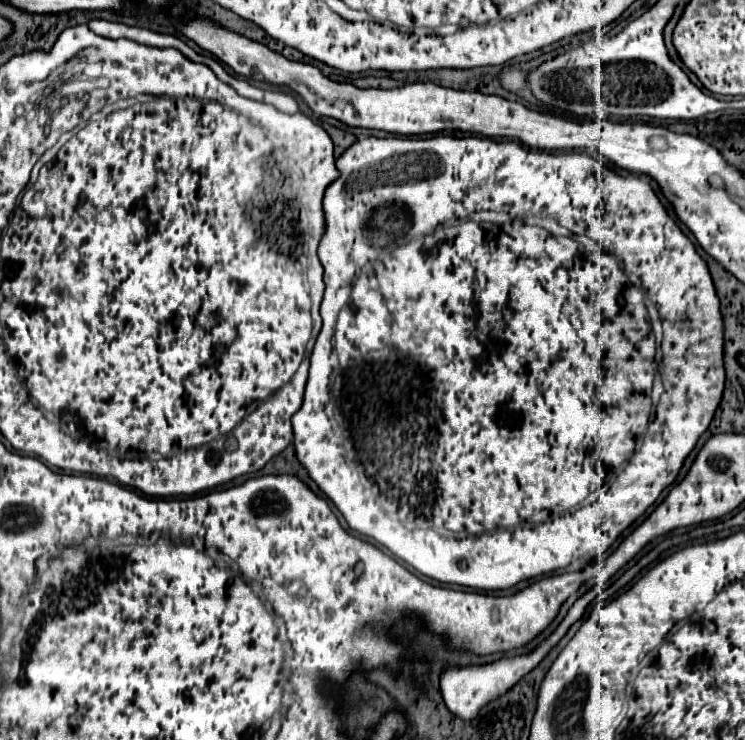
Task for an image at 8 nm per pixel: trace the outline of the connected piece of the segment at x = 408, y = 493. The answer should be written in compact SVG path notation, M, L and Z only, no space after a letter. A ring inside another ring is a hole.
M369 136L369 138L361 138L361 140L357 140L357 142L355 142L355 144L353 144L353 146L349 146L349 148L347 148L347 150L345 150L345 152L343 152L343 154L341 154L341 156L339 156L339 158L337 158L337 160L335 160L335 164L337 164L337 170L339 170L339 178L337 178L337 180L333 180L333 184L329 184L329 188L327 188L327 190L325 190L325 196L323 196L323 208L325 208L325 232L323 232L323 236L321 236L321 242L319 242L319 260L321 260L321 266L323 266L323 270L325 270L325 274L323 274L323 282L325 282L325 296L323 296L323 302L321 302L321 318L323 318L323 324L325 324L325 326L323 326L323 328L321 328L321 332L319 332L319 336L317 336L317 344L315 344L315 350L313 350L313 354L311 354L311 370L309 370L309 380L307 380L307 386L305 386L305 396L303 396L303 404L301 404L301 408L299 408L299 412L295 412L295 414L293 414L293 418L291 418L291 420L293 420L293 446L295 446L295 454L297 454L297 460L299 460L299 462L301 462L301 464L303 464L303 466L305 466L305 470L307 470L307 474L309 474L309 478L311 478L311 480L313 480L313 482L315 482L315 484L317 484L317 486L319 486L319 490L321 490L321 492L323 492L323 494L325 494L325 496L327 496L327 498L329 498L329 500L331 500L331 502L333 502L333 504L335 504L335 506L337 506L337 510L339 510L339 512L341 512L341 514L343 514L343 518L345 518L345 520L347 520L347 524L349 524L349 528L351 528L351 530L355 530L355 532L359 532L359 534L363 534L363 536L369 536L369 538L371 538L371 539L373 539L373 540L375 540L375 542L377 542L377 544L379 544L379 546L381 546L381 547L383 547L383 548L387 548L387 555L389 555L389 556L391 556L391 557L393 557L393 558L395 558L395 559L397 559L397 560L398 560L398 561L402 561L402 562L403 562L403 563L405 563L405 564L409 564L409 566L413 566L413 568L415 568L415 570L417 570L417 572L421 572L421 574L423 574L423 576L427 576L427 578L431 578L431 580L437 580L437 582L443 582L443 584L459 584L459 586L467 586L467 588L477 588L477 590L487 590L487 592L493 592L493 590L507 590L507 588L513 588L513 586L515 586L515 584L519 584L519 582L523 582L523 580L531 580L531 578L537 578L537 576L543 576L543 574L549 574L549 572L555 572L555 570L559 570L559 568L567 568L567 566L569 566L569 564L571 564L571 562L573 562L573 561L581 561L581 559L582 559L582 558L583 558L583 556L587 556L587 554L591 554L591 556L593 556L593 558L599 558L599 556L603 556L603 554L605 554L605 552L607 552L607 550L609 550L609 548L611 548L611 546L613 546L613 542L615 542L615 540L617 540L617 538L619 538L619 536L621 536L621 532L623 532L623 530L625 530L625 528L629 528L629 526L631 526L631 524L633 524L633 522L635 522L635 520L637 520L637 518L639 518L639 516L643 516L643 514L645 514L645 512L647 512L647 508L649 508L649 506L651 506L651 504L655 504L655 500L657 500L657 498L659 498L659 496L661 496L661 492L663 492L663 490L665 490L665 488L667 488L667 486L671 486L671 484L673 484L673 482L675 482L675 480L677 480L677 476L679 476L679 470L681 470L681 466L683 466L683 464L685 464L685 460L687 460L687 456L689 456L689 454L691 454L691 450L693 450L693 448L695 448L695 446L697 446L697 442L699 442L699 438L701 438L701 434L703 434L703 432L705 432L705 430L707 430L707 428L709 428L709 424L711 424L711 420L713 420L713 416L715 416L715 410L717 410L717 406L719 406L719 402L721 402L721 398L723 398L723 390L725 390L725 366L723 366L723 316L721 316L721 302L719 302L719 298L717 298L717 292L715 292L715 284L713 284L713 280L711 280L711 274L709 274L709 268L707 268L707 262L705 262L705 260L703 260L703 258L701 258L701 256L699 256L699 254L697 254L697 250L695 250L695 244L693 244L693 242L691 242L691 240L689 240L689 238L687 238L687 236L685 236L685 234L683 234L683 232L681 232L681 228L679 228L679 226L677 226L677 222L675 222L675 218L673 218L673 216L671 216L671 214L669 214L669 212L667 212L667 210L665 210L665 206L663 206L663 204L661 204L661 202L659 202L659 198L657 198L657 194L655 194L655 192L653 192L653 188L651 188L651 184L649 184L649 180L647 180L647 178L643 178L643 176L637 176L637 174L619 174L619 172L615 172L615 170L613 170L613 168L609 168L609 166L607 166L607 165L606 165L606 164L605 164L605 163L604 163L604 162L603 162L603 161L601 161L601 160L596 160L596 159L595 159L595 158L591 158L591 156L589 156L589 154L581 154L581 152L561 152L561 154L553 154L553 152L545 152L545 150L533 150L533 148L529 148L529 146L525 146L525 144L519 144L519 142L513 142L513 140L499 140L499 142L497 142L497 140L493 140L493 138L483 138L483 136L465 136L465 138L455 138L455 136L429 136L429 138L399 138L399 136L391 136L391 138L375 138L375 136ZM389 204L396 204L396 205L397 205L397 207L399 207L399 208L405 208L405 209L407 209L407 210L408 210L408 208L410 208L410 209L409 209L409 212L410 212L410 214L411 214L411 220L412 220L412 221L418 221L418 222L417 222L417 223L421 223L421 222L423 222L423 221L426 221L426 223L429 223L429 224L428 224L428 225L427 225L427 224L426 224L426 226L425 226L425 224L424 224L424 225L423 225L423 223L422 223L422 225L421 225L421 224L415 224L415 226L414 226L414 227L415 227L415 228L414 228L414 231L419 231L419 235L417 235L417 234L416 234L416 233L415 233L415 234L414 234L414 236L411 236L411 234L410 234L410 236L408 236L408 237L407 237L407 239L406 239L406 240L404 240L404 242L403 242L403 243L402 243L402 244L396 244L396 242L397 242L397 241L398 241L398 240L399 240L399 239L400 239L400 238L403 238L403 237L404 237L404 239L405 239L405 235L406 235L406 233L405 233L405 234L404 234L404 235L403 235L403 236L402 236L402 237L399 237L399 238L397 238L397 240L395 240L395 242L393 242L393 245L388 245L388 246L387 246L387 248L377 248L377 250L375 250L375 248L373 248L373 246L371 246L371 244L369 244L369 242L367 242L367 240L365 240L365 236L363 236L363 235L364 235L364 227L365 227L365 226L366 226L366 222L367 222L367 220L368 220L368 218L369 218L369 214L371 214L371 212L373 212L373 210L375 210L375 208L377 208L377 206L389 206ZM495 208L497 208L497 210L523 210L523 212L533 212L533 214L537 214L537 216L549 216L549 214L553 214L553 216L555 216L555 218L557 218L557 220L561 220L561 226L565 226L565 224L569 224L569 228L573 228L573 224L575 224L575 228L573 228L573 234L577 234L577 235L573 235L573 234L572 234L572 233L571 233L571 235L570 235L570 236L553 236L553 235L552 235L552 234L550 234L550 235L551 235L551 236L552 236L552 237L555 237L555 238L547 238L547 237L548 237L548 236L549 236L549 233L548 233L548 231L547 231L547 230L545 230L545 229L544 229L544 228L542 228L542 227L539 227L539 226L530 226L530 225L529 225L529 224L523 224L523 222L519 222L519 220L515 220L515 222L509 222L509 224L507 224L507 226L505 226L505 230L503 230L503 228L499 228L499 226L491 226L491 224L489 224L489 226L485 226L485 228L483 228L483 224L477 224L477 222L473 222L473 220L467 220L467 222L461 222L461 224L459 224L459 226L445 226L445 224L443 224L443 222L445 222L445 220L451 220L451 218L467 218L467 216L469 216L469 214L471 214L471 212L479 212L479 210L495 210ZM603 224L605 224L605 226L607 226L607 272L601 272L601 262L603 262L603 260L601 260L601 258L603 258L603 250L605 250L605 246L603 246ZM577 236L578 236L578 237L579 237L579 236L581 236L581 239L583 239L583 237L585 237L585 238L584 238L584 239L591 239L591 240L593 240L593 242L597 242L597 244L599 244L599 248L598 248L598 246L597 246L597 247L596 247L596 248L594 248L594 249L593 249L593 250L585 250L585 248L579 248L579 243L580 243L580 242L579 242L579 241L578 241L578 239L577 239L577 238L576 238L576 237L577 237ZM646 298L648 298L648 299L649 299L649 300L650 300L650 301L651 301L651 302L652 302L652 303L653 303L653 304L654 304L654 305L655 305L655 306L656 306L656 307L657 307L657 309L658 309L658 306L659 306L659 314L661 314L661 318L663 318L663 326L665 326L665 328L685 328L685 330L665 330L665 328L663 328L663 334L665 334L665 338L663 338L663 344L661 344L661 350L663 350L663 360L661 360L661 364L659 364L659 374L661 374L661 380L663 380L663 386L665 386L665 392L663 392L663 396L661 396L661 404L659 404L659 406L657 406L657 412L655 412L655 418L653 418L653 420L651 420L651 419L652 419L652 417L653 417L653 413L654 413L654 410L655 410L655 408L656 408L656 407L654 407L654 406L653 406L653 405L652 405L652 407L653 407L653 409L652 409L652 413L651 413L651 412L649 412L649 404L651 404L651 388L653 388L653 380L655 380L655 374L657 374L657 362L655 362L655 343L656 343L656 339L655 339L655 342L653 342L653 340L649 340L649 338L647 338L647 336L649 336L649 333L650 333L650 332L651 332L651 334L652 334L652 336L654 336L654 334L653 334L653 333L652 333L652 330L651 330L651 324L650 324L650 321L649 321L649 315L648 315L648 311L647 311L647 308L646 308L646 304L645 304L645 301L646 301ZM501 302L517 302L517 306L515 306L515 310L513 310L513 312L511 312L511 322L509 322L509 316L507 316L507 314L505 314L505 316L499 316L499 312L497 312L497 304L501 304ZM389 356L401 356L401 360L405 360L405 364L401 364L401 372L385 372L385 362L383 362L383 360L389 360ZM340 371L341 371L341 376L343 376L343 392L341 392L341 414L343 414L343 418L345 418L345 424L347 424L347 430L349 430L349 436L351 436L351 441L343 441L343 440L341 440L341 441L340 441L340 440L339 440L339 437L337 437L337 436L336 436L336 434L337 434L337 433L336 433L336 432L335 432L335 430L334 430L334 429L335 429L335 427L336 427L336 426L337 426L337 422L336 422L336 421L335 421L335 420L333 420L333 419L329 419L329 418L327 418L327 416L325 416L325 412L323 412L323 410L325 410L325 404L327 404L327 402L329 402L329 376L331 376L331 375L332 375L332 374L333 374L333 373L335 373L335 372L340 372ZM407 380L417 380L417 388L413 388L413 384L407 384ZM429 432L433 432L433 444L425 444L425 440L429 440ZM643 432L645 432L645 434L644 434L644 435L645 435L645 440L643 440L643 437L644 437L644 435L642 435L642 443L643 443L643 446L642 446L642 445L641 445L641 446L640 446L640 447L639 447L639 448L641 448L641 450L639 450L639 448L636 448L636 447L635 447L635 442L637 442L637 438L639 438L639 437L641 437L641 434L643 434Z

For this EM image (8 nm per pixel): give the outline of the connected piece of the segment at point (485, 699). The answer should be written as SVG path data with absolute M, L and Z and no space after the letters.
M591 588L585 596L581 596L581 598L571 606L569 614L567 614L565 620L559 624L559 628L557 628L543 644L539 644L531 654L527 654L527 656L517 656L517 658L503 658L503 660L499 660L499 662L485 664L485 666L451 668L451 670L443 672L443 676L441 676L441 694L443 694L443 700L445 700L447 708L449 708L455 716L459 716L461 720L465 720L465 722L475 720L475 718L481 714L481 708L485 708L485 704L491 704L493 700L497 700L497 696L503 696L505 692L509 692L509 688L513 688L513 684L517 684L525 674L529 674L535 666L539 666L539 662L541 662L549 652L555 652L555 648L559 648L559 650L555 652L555 658L551 656L552 665L562 649L568 644L582 625L584 620L581 618L588 617L589 613L585 613L585 611L591 602L595 600L597 594L599 594L598 588Z

